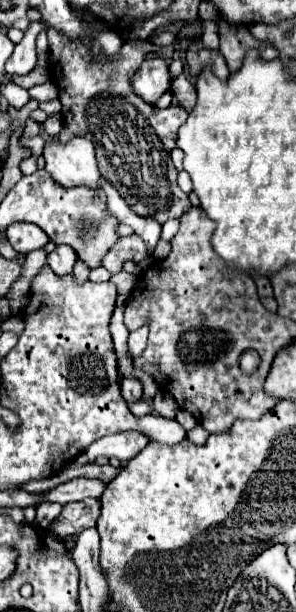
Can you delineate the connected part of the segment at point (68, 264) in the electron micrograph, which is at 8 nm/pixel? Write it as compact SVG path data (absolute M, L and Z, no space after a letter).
M56 246L56 250L52 254L48 254L48 262L46 262L56 276L66 276L72 274L72 268L76 264L76 252L70 250L70 246Z

